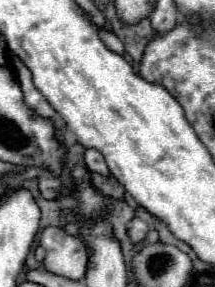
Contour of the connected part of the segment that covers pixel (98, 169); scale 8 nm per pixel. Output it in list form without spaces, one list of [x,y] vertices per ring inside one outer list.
[[[86,149],[86,167],[92,171],[92,173],[102,173],[102,175],[110,175],[104,159],[102,159],[102,153],[96,151],[96,149]]]

